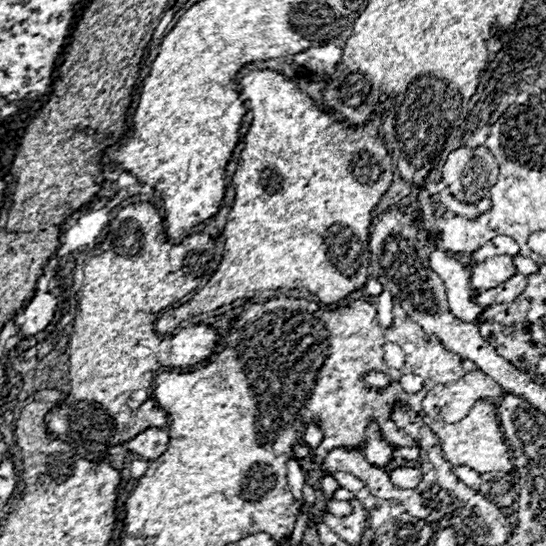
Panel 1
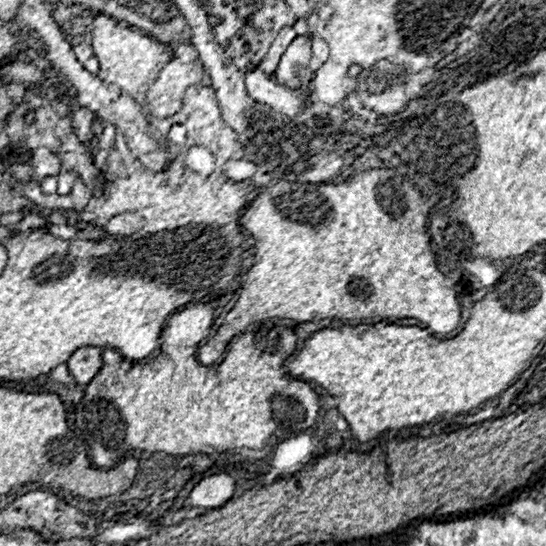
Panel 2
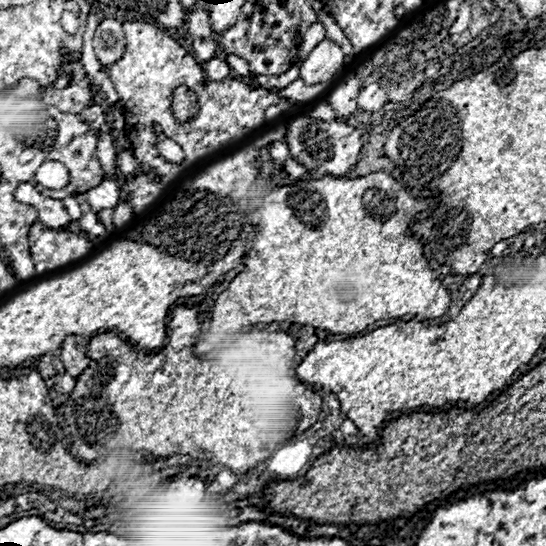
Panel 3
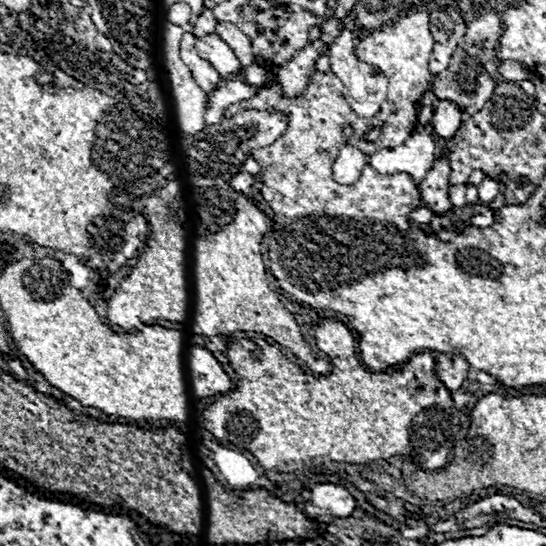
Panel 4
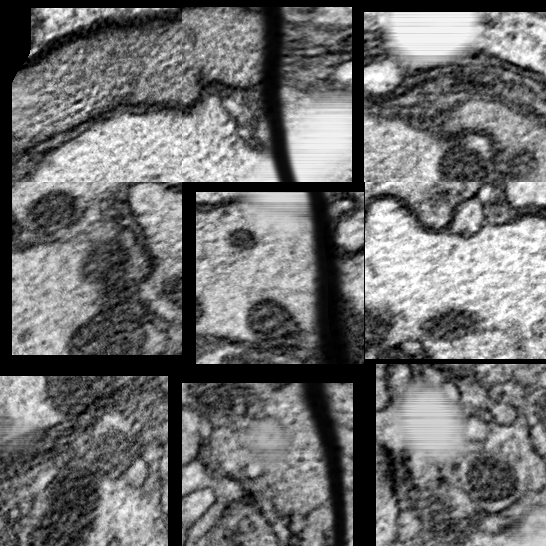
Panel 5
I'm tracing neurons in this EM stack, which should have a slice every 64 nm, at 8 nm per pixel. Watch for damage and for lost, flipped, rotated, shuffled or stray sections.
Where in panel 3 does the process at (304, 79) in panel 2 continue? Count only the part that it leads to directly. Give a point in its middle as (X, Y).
(324, 60)

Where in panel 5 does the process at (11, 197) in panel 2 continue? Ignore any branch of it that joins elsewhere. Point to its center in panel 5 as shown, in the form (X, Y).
(500, 468)

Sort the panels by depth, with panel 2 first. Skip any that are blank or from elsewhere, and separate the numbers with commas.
2, 1, 4, 5, 3

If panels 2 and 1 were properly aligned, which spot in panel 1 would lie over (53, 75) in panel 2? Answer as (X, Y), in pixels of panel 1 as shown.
(448, 508)

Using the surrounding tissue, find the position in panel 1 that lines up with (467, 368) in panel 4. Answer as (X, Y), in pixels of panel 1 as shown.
(149, 456)

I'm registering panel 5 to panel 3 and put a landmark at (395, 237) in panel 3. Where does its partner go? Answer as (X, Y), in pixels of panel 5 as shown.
(172, 258)

